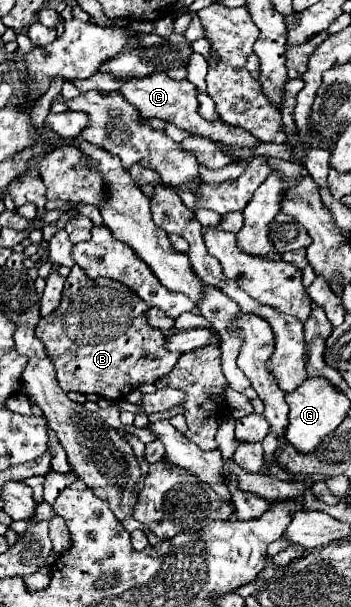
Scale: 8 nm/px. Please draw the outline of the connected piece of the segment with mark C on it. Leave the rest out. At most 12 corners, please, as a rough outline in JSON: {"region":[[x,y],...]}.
{"region":[[163,72],[69,80],[81,92],[119,92],[141,116],[225,144],[255,146],[243,128],[197,114],[197,88]]}

